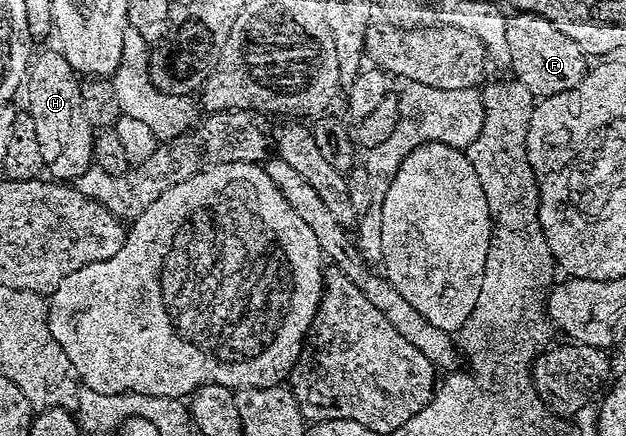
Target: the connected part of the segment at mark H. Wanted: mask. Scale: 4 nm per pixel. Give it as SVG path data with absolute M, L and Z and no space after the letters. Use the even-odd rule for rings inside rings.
M59 50L36 53L27 69L29 106L42 154L44 171L57 182L76 182L93 161L95 128L85 117L81 99L82 81Z

